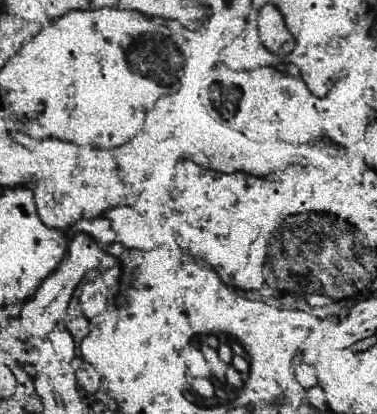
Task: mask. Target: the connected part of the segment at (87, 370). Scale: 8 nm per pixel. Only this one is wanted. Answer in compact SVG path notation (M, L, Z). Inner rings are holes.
M75 358L73 360L73 366L77 370L77 378L81 382L81 386L89 392L89 394L95 394L101 390L101 374L89 364L85 362L83 358Z

